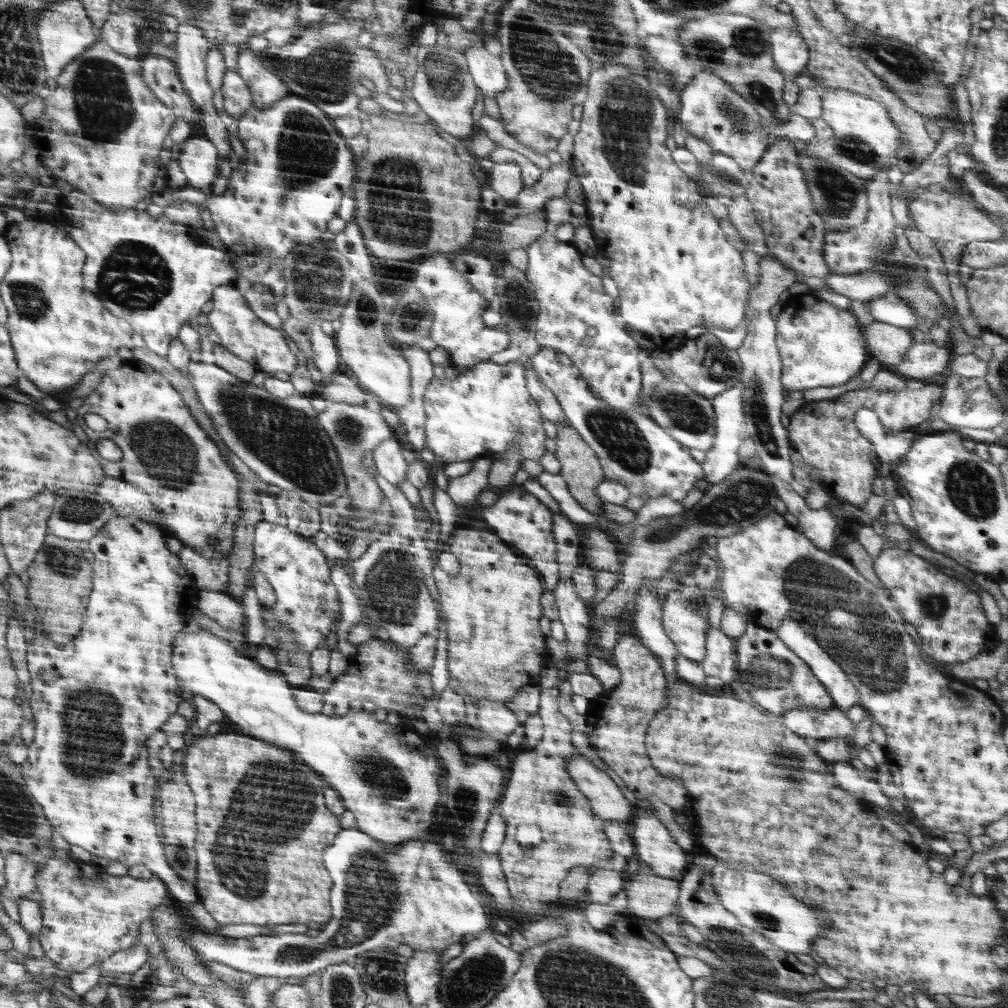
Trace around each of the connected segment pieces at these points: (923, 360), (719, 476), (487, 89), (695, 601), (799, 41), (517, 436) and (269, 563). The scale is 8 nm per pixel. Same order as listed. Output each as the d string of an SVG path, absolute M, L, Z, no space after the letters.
M930 340L914 342L902 364L892 365L892 373L905 379L932 381L944 371L953 356L951 348L940 348Z
M732 388L714 396L712 407L716 416L716 434L712 448L706 452L704 462L701 462L705 479L711 484L722 482L734 473L739 466L738 449L747 438L744 403L742 403L741 388Z
M484 43L480 47L467 48L464 54L468 63L468 72L472 74L484 99L496 99L507 89L509 82L500 55L493 56L488 53Z
M683 585L680 589L670 591L662 604L661 623L666 636L676 646L676 651L688 660L700 662L706 656L706 635L709 630L708 605L696 585Z
M776 28L771 30L771 55L785 77L795 77L805 70L809 48L798 30Z
M486 361L473 368L472 371L460 373L456 376L454 380L449 380L446 377L434 378L424 394L424 411L426 411L426 424L424 426L424 447L428 450L432 450L435 456L432 467L445 466L450 463L457 463L462 461L472 461L472 458L478 458L478 456L488 456L488 448L490 452L506 452L510 445L518 445L519 452L521 452L521 457L526 460L538 460L546 452L546 446L544 446L544 428L542 428L542 418L540 418L540 412L538 412L537 400L535 398L530 398L526 386L528 385L527 371L529 368L526 366L526 362L513 361L508 364L494 364L491 361Z
M264 520L255 526L253 551L255 572L260 571L269 580L276 595L272 606L261 604L261 612L274 615L279 622L277 629L288 627L293 632L296 648L311 654L327 641L332 622L340 614L338 591L330 582L330 566L324 554L300 533Z

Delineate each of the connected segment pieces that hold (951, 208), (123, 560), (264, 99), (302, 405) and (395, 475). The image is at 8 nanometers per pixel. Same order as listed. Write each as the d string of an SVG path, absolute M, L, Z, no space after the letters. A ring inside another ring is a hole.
M944 190L938 194L931 191L924 192L914 200L908 201L908 209L909 215L914 221L914 227L927 234L943 256L950 294L954 299L954 311L960 318L961 326L971 337L980 336L984 330L979 328L972 316L965 284L958 276L963 250L974 240L1000 240L1006 236L1007 231L997 218L994 218L974 201L972 194L968 196L966 192L963 192L962 196L960 194L956 196Z
M133 515L112 517L102 530L97 532L94 538L88 540L89 551L92 562L94 563L94 596L90 596L90 612L86 612L86 628L82 628L82 636L76 636L71 643L58 645L52 640L48 640L44 634L38 634L35 639L27 642L26 662L31 676L27 689L29 690L30 708L35 718L35 735L32 744L27 745L27 761L22 763L22 772L29 785L30 792L34 795L34 800L44 809L45 816L49 823L53 825L53 831L60 834L70 845L80 846L80 848L90 852L96 861L117 861L118 863L130 868L135 865L143 865L150 870L160 881L171 889L171 898L182 903L198 902L198 894L195 886L188 884L186 880L180 880L180 876L164 858L163 842L156 836L156 826L154 826L154 792L156 792L156 778L152 776L152 767L149 764L149 752L146 748L146 740L160 730L166 720L176 714L180 698L179 682L176 680L176 670L173 668L173 643L177 634L188 624L192 618L192 612L196 610L198 602L198 588L194 582L194 576L182 568L178 554L172 553L166 548L164 534L156 528L150 526L150 522L144 521Z
M246 46L240 48L236 72L251 88L252 109L269 109L274 103L292 94L278 75L264 68L262 61Z
M191 362L184 370L192 384L204 412L211 418L212 426L227 449L231 450L252 470L260 480L275 484L281 490L295 492L314 509L332 506L338 496L348 491L345 473L333 442L319 424L317 412L310 403L310 396L293 395L280 399L252 382L242 381L228 373L221 365Z
M386 440L374 450L377 472L396 486L408 476L409 464L402 457L401 450L401 444L397 440Z

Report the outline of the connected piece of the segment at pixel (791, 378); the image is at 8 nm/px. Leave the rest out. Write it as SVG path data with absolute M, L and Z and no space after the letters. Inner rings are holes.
M798 298L781 311L775 327L775 343L781 356L781 383L786 392L846 384L868 362L862 329L851 310L839 309L832 303L822 302L821 298L812 306L802 306Z

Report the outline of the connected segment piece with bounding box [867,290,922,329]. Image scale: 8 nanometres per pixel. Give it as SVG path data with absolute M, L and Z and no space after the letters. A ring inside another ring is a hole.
M892 290L885 292L878 298L869 300L867 304L869 312L875 321L885 322L902 328L912 328L922 322L921 318L915 314L898 295Z

